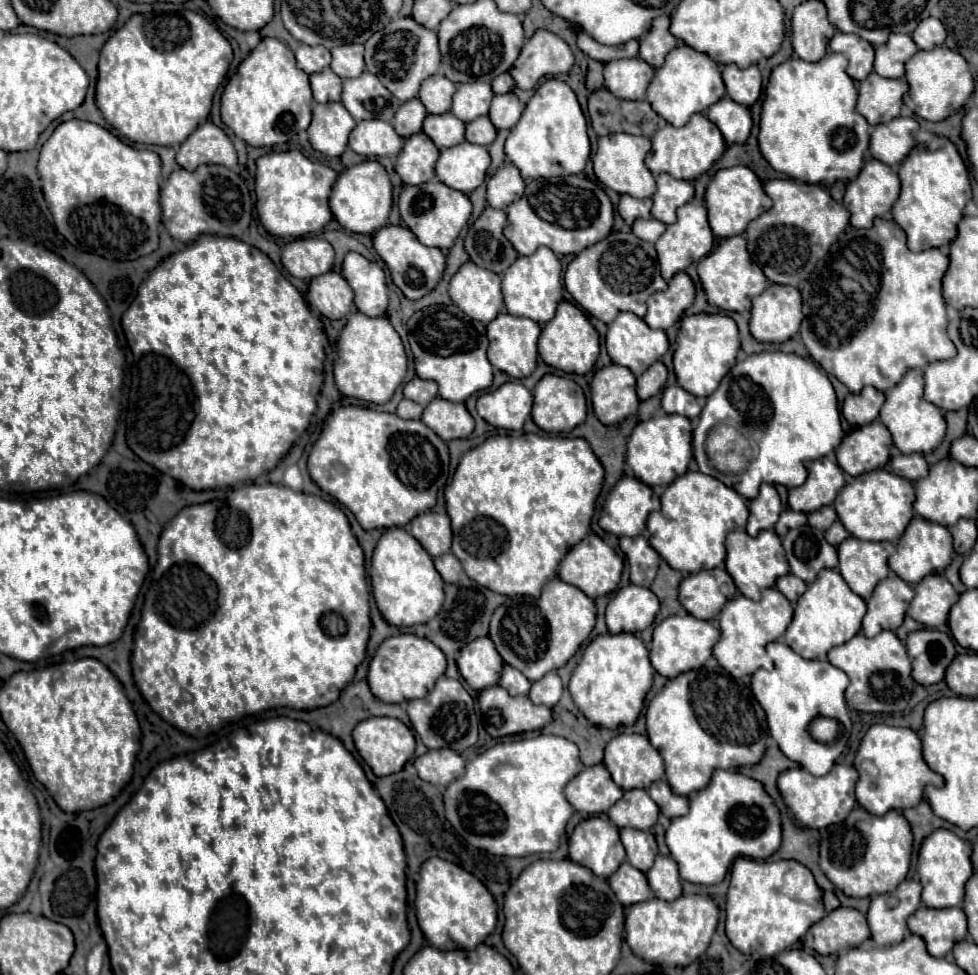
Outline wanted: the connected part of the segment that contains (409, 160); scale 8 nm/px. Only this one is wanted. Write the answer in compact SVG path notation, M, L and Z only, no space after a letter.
M424 132L414 134L404 140L404 148L396 158L394 170L404 184L422 184L432 180L434 166L438 160L438 148Z

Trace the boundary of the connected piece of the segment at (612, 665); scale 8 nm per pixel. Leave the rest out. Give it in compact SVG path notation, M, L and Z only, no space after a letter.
M602 634L596 636L588 648L584 650L584 656L576 670L572 672L570 678L570 696L578 710L594 724L600 728L618 728L618 726L632 726L644 706L644 698L648 690L652 688L652 676L654 668L650 666L648 660L648 650L642 644L642 640L634 634Z

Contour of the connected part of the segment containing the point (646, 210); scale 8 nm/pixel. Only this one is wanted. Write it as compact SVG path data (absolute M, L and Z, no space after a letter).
M626 194L620 198L620 204L618 204L618 212L624 218L626 226L632 226L636 218L648 220L650 218L650 208L652 208L650 198L638 200L638 198L632 198L632 196L626 196Z

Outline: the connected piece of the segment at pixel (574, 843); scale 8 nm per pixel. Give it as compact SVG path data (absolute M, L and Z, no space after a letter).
M594 816L582 820L568 838L570 860L592 870L600 878L608 878L626 860L618 828Z

